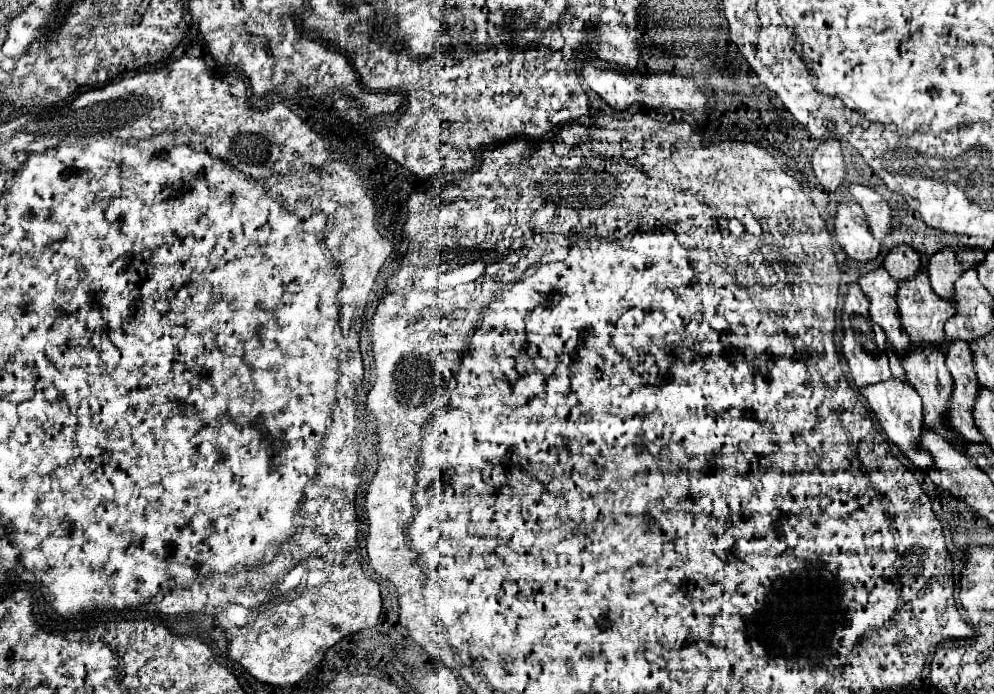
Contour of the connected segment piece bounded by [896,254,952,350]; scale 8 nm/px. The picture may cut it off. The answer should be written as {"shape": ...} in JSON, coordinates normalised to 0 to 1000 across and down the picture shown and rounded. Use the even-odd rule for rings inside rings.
{"shape":[[[928,366],[926,369],[926,389],[922,392],[920,401],[915,403],[905,403],[903,406],[903,444],[905,444],[905,455],[907,455],[907,467],[915,484],[915,490],[922,499],[934,499],[934,496],[944,496],[948,504],[952,504],[952,493],[950,493],[950,461],[954,461],[954,455],[958,455],[958,438],[944,427],[934,403],[934,369]]]}

